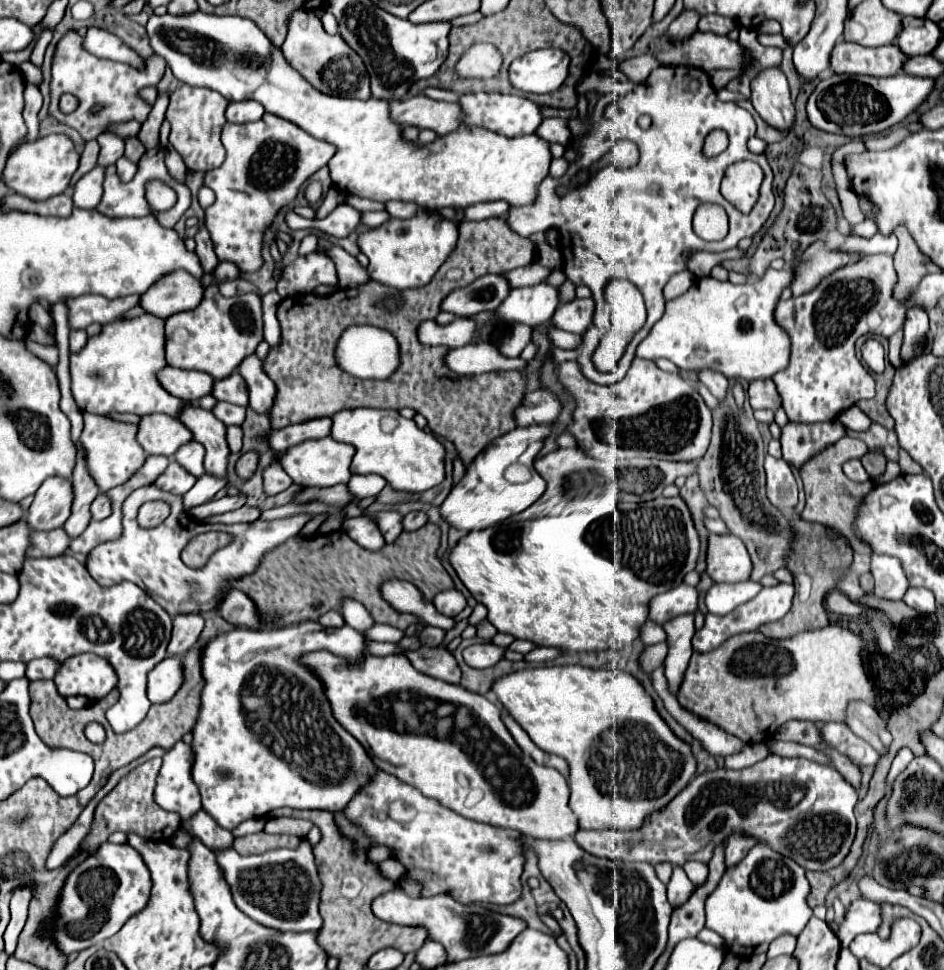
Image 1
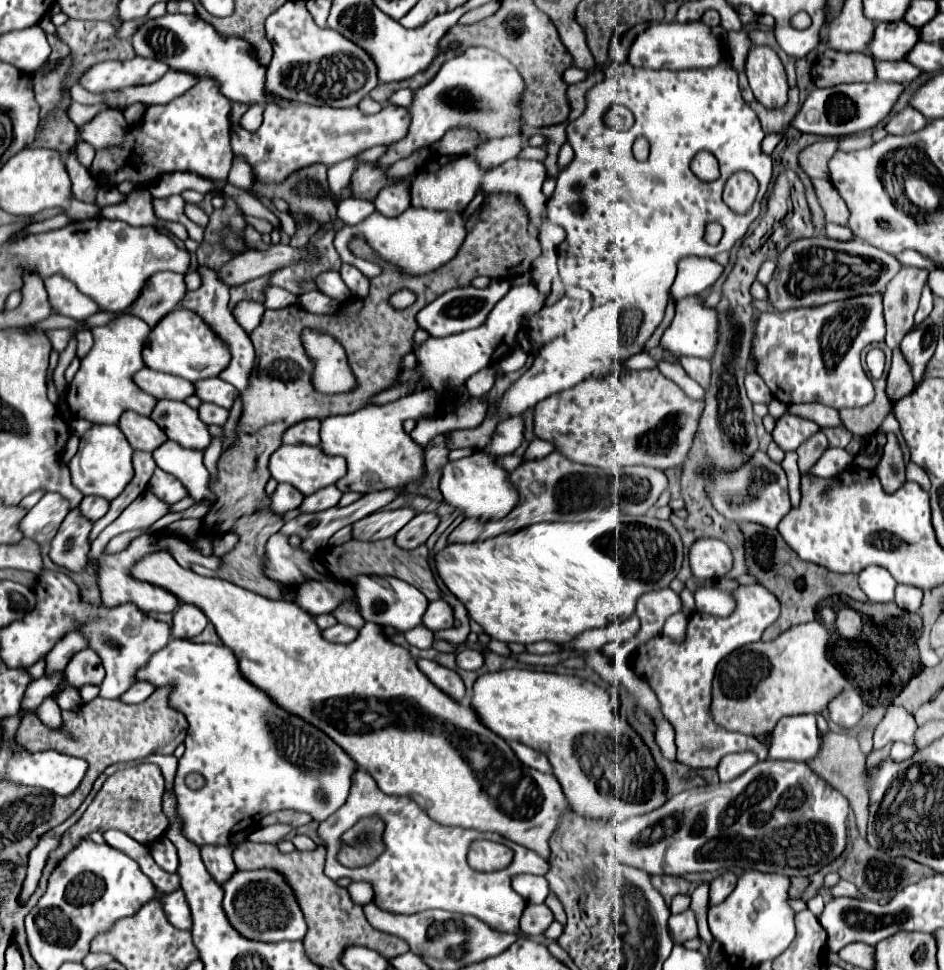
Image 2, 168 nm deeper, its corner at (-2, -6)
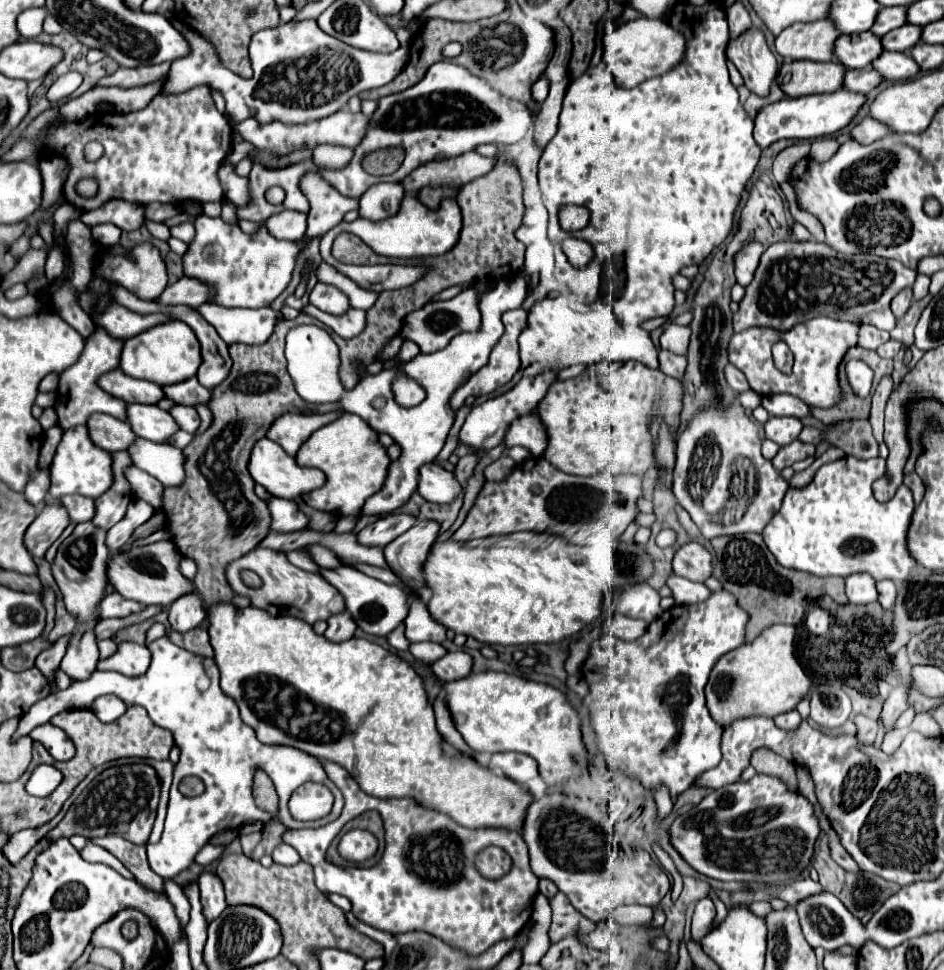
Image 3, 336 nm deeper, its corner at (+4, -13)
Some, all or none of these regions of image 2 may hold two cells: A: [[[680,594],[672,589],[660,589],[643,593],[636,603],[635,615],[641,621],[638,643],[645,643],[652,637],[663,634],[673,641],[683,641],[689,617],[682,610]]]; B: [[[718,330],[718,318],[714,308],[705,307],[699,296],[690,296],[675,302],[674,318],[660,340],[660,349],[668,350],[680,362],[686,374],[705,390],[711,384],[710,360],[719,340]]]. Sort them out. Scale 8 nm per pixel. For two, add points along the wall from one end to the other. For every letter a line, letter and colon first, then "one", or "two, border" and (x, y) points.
A: two, border (680, 612), (678, 611), (671, 615), (664, 622), (663, 633)
B: two, border (676, 359), (680, 355), (693, 355), (702, 356), (709, 360)

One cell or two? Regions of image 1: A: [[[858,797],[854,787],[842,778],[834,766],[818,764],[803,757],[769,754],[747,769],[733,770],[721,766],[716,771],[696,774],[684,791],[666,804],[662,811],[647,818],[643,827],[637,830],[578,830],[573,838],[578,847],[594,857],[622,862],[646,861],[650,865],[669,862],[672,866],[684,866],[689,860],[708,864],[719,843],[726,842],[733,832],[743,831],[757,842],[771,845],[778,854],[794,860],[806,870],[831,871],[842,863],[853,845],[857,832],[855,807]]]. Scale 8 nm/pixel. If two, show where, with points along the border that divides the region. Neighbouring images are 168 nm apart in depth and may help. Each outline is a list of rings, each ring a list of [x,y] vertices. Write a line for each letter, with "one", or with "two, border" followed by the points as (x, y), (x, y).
A: one

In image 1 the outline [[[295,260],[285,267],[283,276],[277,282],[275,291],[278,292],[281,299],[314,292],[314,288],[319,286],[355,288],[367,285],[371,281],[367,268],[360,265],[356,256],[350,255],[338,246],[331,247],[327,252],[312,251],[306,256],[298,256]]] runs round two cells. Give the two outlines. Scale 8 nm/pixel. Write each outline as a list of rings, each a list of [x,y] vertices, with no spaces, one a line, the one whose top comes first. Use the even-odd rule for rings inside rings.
[[[338,246],[331,247],[327,256],[335,265],[339,288],[355,288],[370,283],[367,268],[360,265],[356,256],[350,255]]]
[[[312,251],[285,267],[275,289],[281,299],[314,292],[315,287],[339,288],[335,265],[327,252]]]

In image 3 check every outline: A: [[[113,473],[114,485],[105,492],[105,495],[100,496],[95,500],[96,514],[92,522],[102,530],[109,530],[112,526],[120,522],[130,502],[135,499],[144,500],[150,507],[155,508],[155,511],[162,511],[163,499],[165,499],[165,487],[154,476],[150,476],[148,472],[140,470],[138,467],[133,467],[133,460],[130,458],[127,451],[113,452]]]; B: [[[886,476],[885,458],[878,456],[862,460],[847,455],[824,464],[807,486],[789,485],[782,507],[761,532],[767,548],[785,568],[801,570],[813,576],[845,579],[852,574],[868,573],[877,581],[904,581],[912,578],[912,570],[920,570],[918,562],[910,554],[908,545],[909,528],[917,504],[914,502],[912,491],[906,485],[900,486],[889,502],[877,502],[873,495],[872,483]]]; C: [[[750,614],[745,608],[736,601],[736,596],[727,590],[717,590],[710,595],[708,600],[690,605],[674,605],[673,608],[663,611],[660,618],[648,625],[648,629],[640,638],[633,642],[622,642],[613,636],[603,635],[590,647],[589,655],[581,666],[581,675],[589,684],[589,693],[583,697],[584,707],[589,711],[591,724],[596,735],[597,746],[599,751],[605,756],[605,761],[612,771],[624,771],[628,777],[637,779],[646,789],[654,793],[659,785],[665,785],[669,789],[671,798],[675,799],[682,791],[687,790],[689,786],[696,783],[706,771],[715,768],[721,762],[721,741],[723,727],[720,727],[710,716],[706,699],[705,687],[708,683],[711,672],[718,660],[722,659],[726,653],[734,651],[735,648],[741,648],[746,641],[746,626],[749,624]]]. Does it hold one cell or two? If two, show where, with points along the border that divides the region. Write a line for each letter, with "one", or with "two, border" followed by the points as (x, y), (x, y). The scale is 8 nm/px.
A: two, border (132, 467), (124, 472), (134, 497)
B: one
C: one

